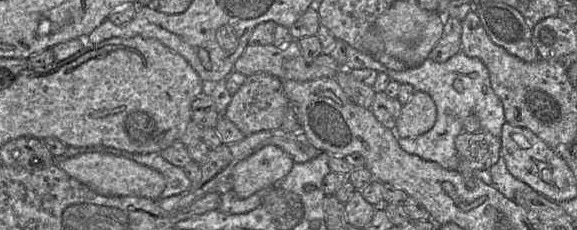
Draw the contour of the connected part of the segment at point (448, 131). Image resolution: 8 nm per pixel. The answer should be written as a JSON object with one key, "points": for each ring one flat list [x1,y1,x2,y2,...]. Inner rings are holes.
{"points":[[349,45,345,68,341,69,365,68,384,72,390,80,399,84,410,84,416,91,429,94,436,105,436,121,429,131,415,138,397,138,399,147,405,152,417,155,425,161,436,162,447,170,456,170,458,154,455,148,455,138,464,132,463,120,470,114,478,118,480,130,500,138,502,126,506,122,503,105,491,87,488,69,479,59,469,57,460,51,442,63,437,63,428,57,417,67,395,71,382,65,372,55]]}

